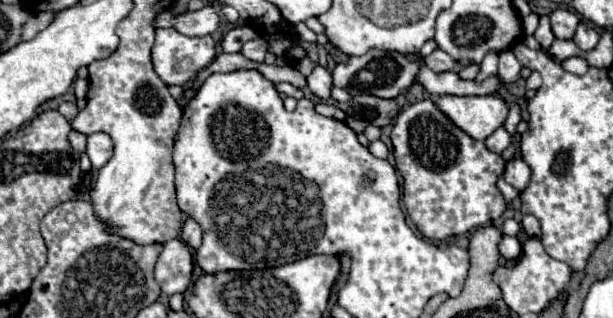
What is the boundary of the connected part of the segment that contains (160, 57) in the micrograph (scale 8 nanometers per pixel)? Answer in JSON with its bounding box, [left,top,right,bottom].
[153,28,217,86]

